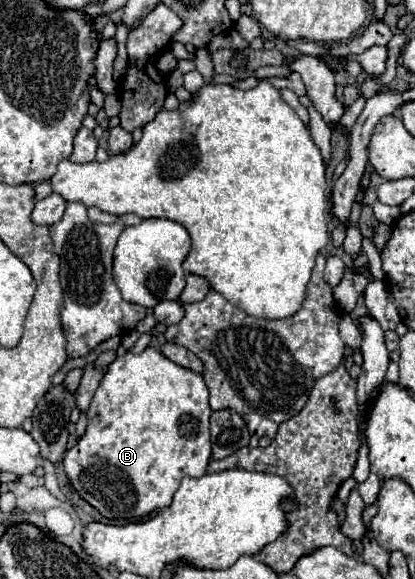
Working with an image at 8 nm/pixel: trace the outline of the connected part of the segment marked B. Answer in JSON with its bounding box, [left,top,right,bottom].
[65,347,211,521]

